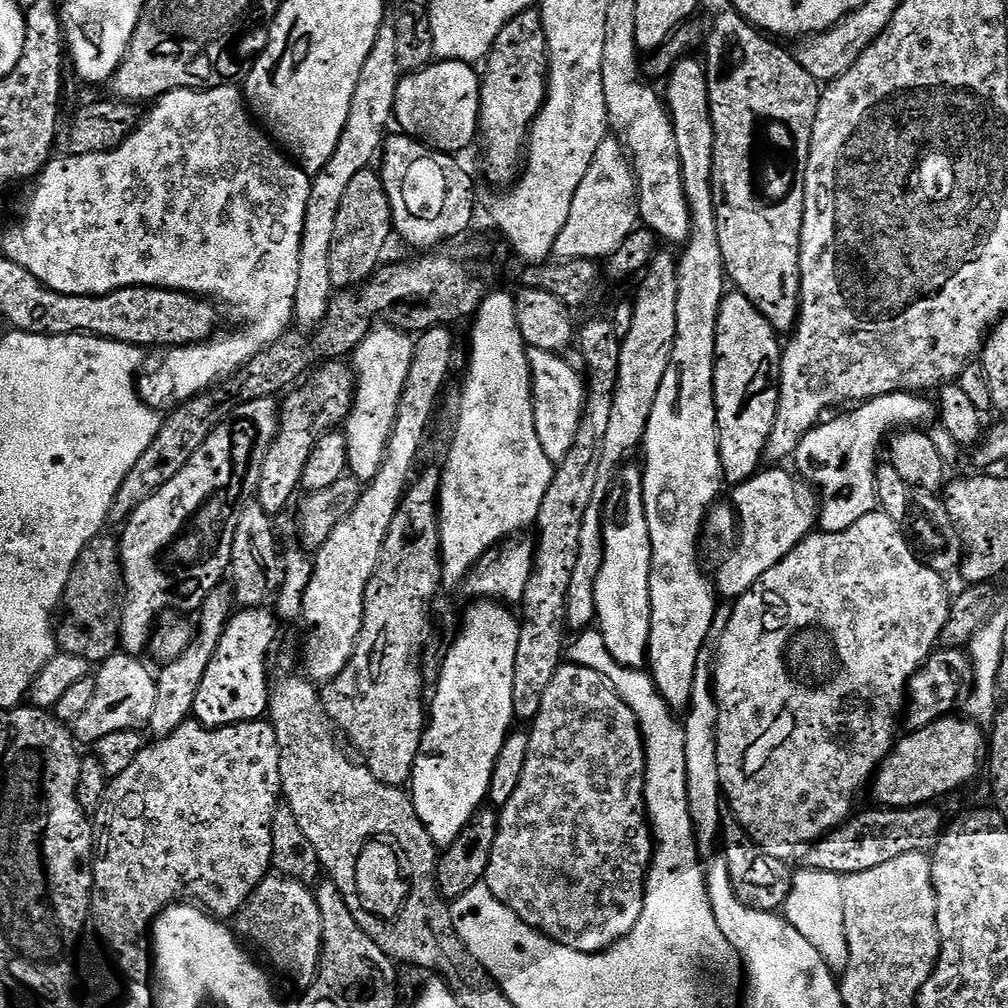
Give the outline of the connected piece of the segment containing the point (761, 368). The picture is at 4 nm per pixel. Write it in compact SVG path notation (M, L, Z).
M732 290L718 310L716 327L716 437L724 480L735 486L761 471L766 442L774 430L780 401L780 357L782 344L776 329L756 309L750 298Z

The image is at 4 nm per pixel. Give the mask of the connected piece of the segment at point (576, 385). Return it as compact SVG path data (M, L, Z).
M528 349L528 365L532 371L534 430L538 430L538 442L542 442L542 450L546 450L546 458L550 458L553 465L562 463L570 446L574 446L574 438L578 434L578 426L584 413L586 395L585 377L579 371L576 373L564 358L554 352Z

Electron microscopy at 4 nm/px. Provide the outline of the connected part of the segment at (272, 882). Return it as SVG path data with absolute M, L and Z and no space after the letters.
M269 874L252 892L250 899L242 905L234 917L234 928L241 941L253 944L284 976L297 980L301 986L307 986L316 979L320 970L320 953L322 946L322 914L318 914L316 893L307 883L293 880L290 876Z

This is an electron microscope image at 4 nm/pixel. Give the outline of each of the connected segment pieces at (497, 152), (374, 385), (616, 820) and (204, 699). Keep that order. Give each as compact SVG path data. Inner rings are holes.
M539 11L518 14L502 26L486 57L487 64L480 82L479 135L485 148L484 176L492 184L511 183L525 155L532 123L548 94L548 43Z
M387 326L373 327L366 338L351 353L350 364L356 378L356 397L347 420L342 424L348 451L348 472L361 482L367 482L378 474L394 422L398 418L398 402L406 386L406 374L410 374L413 337L407 332Z
M561 663L554 674L550 687L542 697L542 710L538 710L536 719L531 721L530 754L526 754L526 770L522 770L522 782L518 782L518 790L514 790L514 798L499 809L497 837L490 854L488 869L483 879L494 898L501 900L522 922L531 928L543 932L562 946L570 946L579 952L605 952L612 944L630 934L642 914L644 905L644 882L648 879L648 870L652 866L654 837L648 822L648 809L644 802L644 739L640 737L640 727L626 702L614 691L611 684L602 674L594 670L586 670L586 666Z
M264 606L244 608L237 611L226 624L224 632L219 633L214 658L210 658L210 666L206 666L206 675L202 678L202 686L198 686L198 698L194 698L192 707L192 716L204 727L231 728L261 719L267 713L270 699L268 651L276 640L276 624L278 625L278 617L275 611Z

